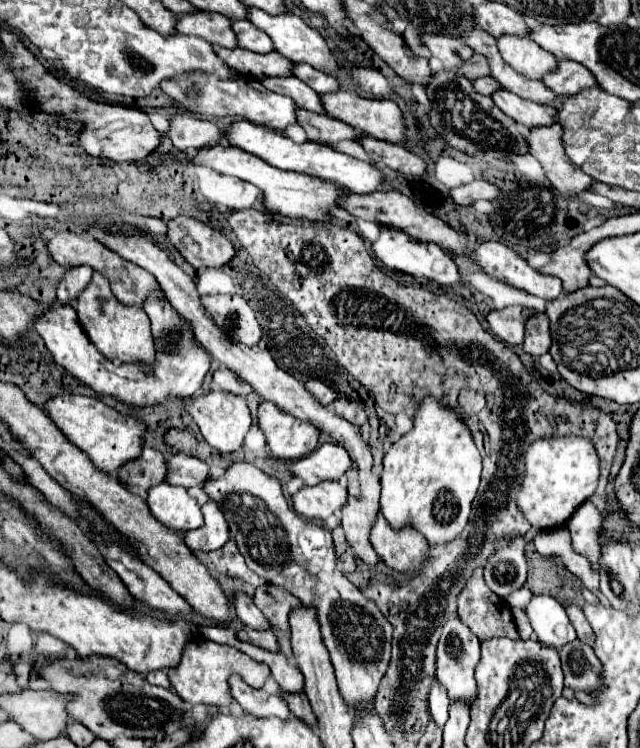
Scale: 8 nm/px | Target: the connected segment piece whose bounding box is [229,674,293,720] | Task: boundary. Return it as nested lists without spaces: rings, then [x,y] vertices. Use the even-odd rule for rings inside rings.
[[[233,674],[229,678],[229,688],[233,698],[241,704],[241,708],[257,718],[265,716],[277,716],[283,720],[293,718],[285,700],[279,696],[280,688],[272,676],[266,680],[264,690],[255,690],[247,686],[237,674]]]

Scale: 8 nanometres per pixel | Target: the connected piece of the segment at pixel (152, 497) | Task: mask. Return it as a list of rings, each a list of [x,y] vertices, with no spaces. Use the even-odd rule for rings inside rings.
[[[161,482],[149,488],[147,504],[153,516],[173,530],[187,532],[203,526],[201,508],[185,488]]]

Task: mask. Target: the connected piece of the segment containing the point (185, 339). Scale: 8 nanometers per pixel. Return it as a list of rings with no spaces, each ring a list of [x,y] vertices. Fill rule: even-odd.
[[[163,290],[151,292],[143,302],[143,310],[151,318],[151,334],[155,342],[155,370],[151,370],[151,374],[143,374],[143,366],[115,366],[111,360],[103,358],[83,332],[71,304],[61,306],[59,302],[53,302],[39,318],[35,318],[35,330],[45,340],[45,346],[55,356],[55,362],[99,394],[113,396],[131,406],[161,404],[169,396],[179,400],[197,394],[211,368],[211,354],[203,350],[203,346],[195,340],[191,326],[187,326],[187,322],[179,318],[179,312],[167,302],[167,298],[163,298]]]

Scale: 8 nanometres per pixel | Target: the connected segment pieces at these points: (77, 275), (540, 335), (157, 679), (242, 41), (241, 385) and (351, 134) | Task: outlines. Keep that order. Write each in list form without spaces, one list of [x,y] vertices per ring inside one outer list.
[[[75,266],[71,270],[65,270],[65,274],[57,286],[57,300],[61,304],[75,302],[75,298],[83,292],[87,282],[91,280],[91,274],[93,274],[93,270],[89,266]]]
[[[543,312],[533,316],[525,326],[525,342],[523,350],[531,356],[541,356],[551,346],[551,334],[549,334],[549,322]]]
[[[155,670],[147,674],[147,682],[153,686],[161,686],[161,688],[171,688],[169,680],[167,680],[167,672],[165,670]]]
[[[249,20],[233,22],[231,28],[233,28],[241,48],[249,48],[251,52],[259,52],[259,54],[267,54],[273,50],[271,38],[267,38],[267,34],[261,32],[259,28],[255,28]]]
[[[225,366],[217,368],[213,374],[213,384],[221,390],[233,392],[237,396],[247,396],[251,392],[251,386],[247,386],[247,382],[241,382],[241,378],[237,378],[231,370],[227,370]]]
[[[297,108],[297,122],[307,130],[309,140],[323,140],[327,144],[337,144],[341,140],[357,138],[357,132],[351,126],[327,114],[315,114],[305,108]]]

